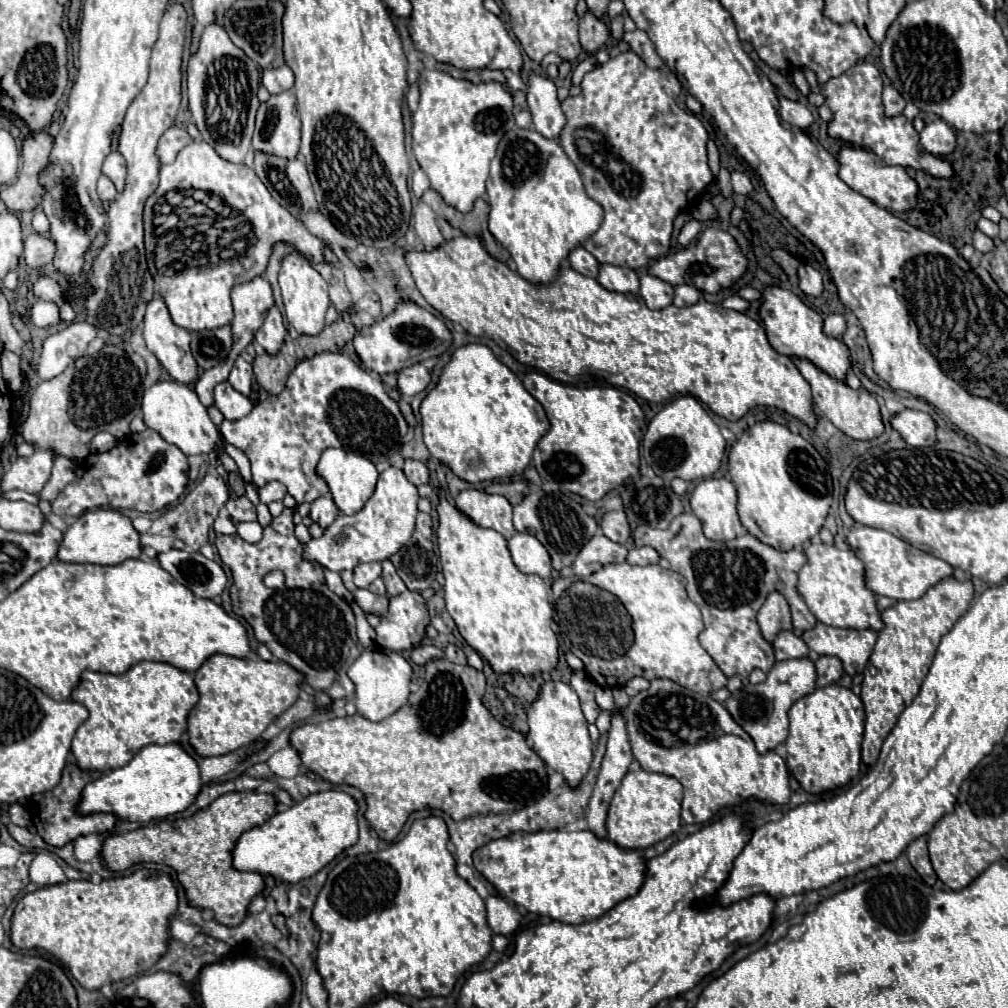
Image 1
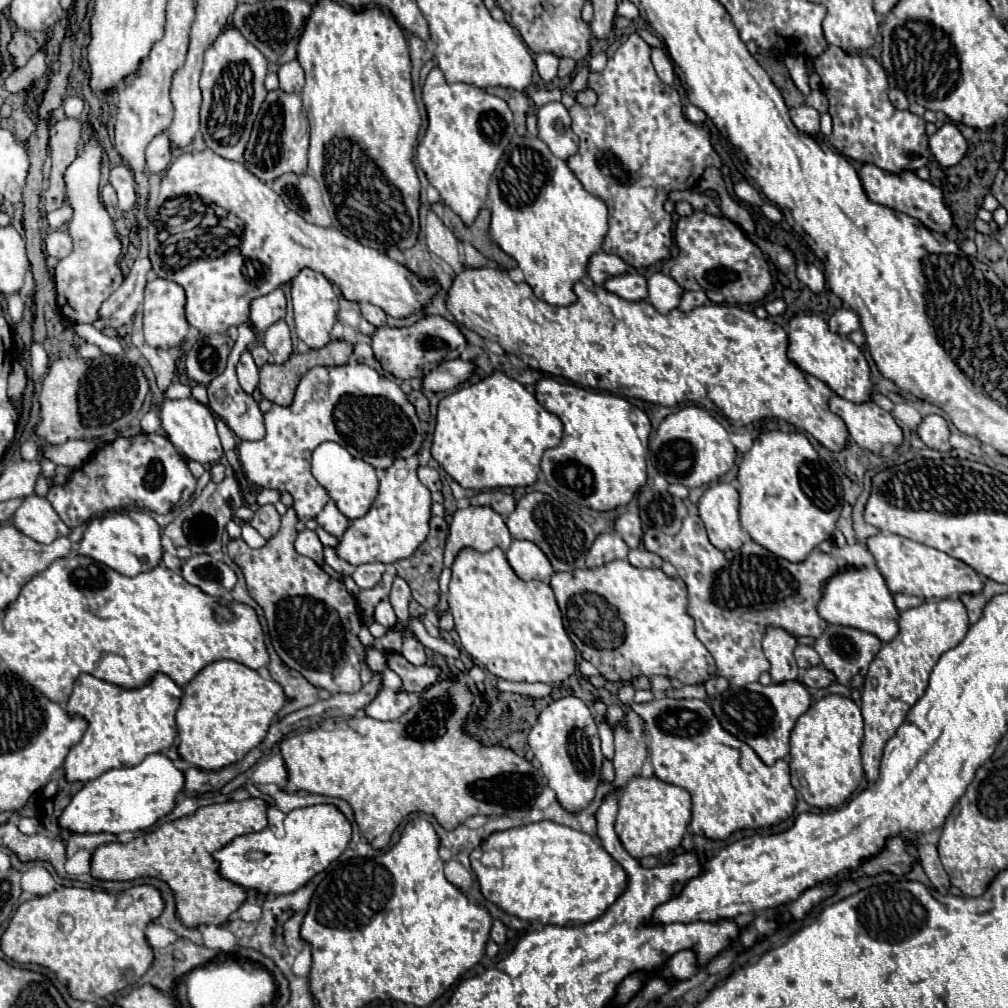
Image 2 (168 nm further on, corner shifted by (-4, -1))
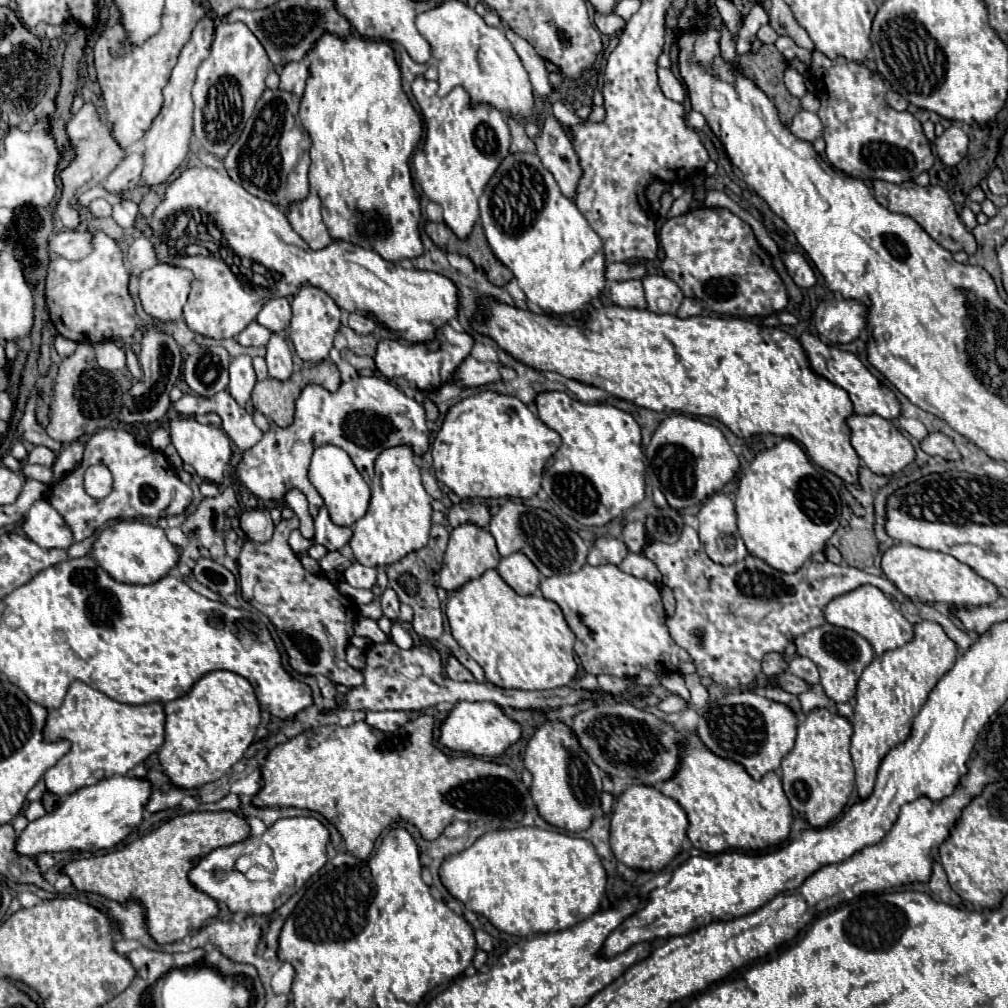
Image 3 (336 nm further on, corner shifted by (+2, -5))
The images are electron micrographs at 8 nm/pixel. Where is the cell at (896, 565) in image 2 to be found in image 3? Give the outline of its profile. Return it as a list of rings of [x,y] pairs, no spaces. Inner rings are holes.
[[[897,543],[891,549],[887,549],[881,557],[881,571],[883,575],[909,599],[919,599],[929,605],[943,601],[947,605],[955,607],[981,607],[989,605],[995,599],[999,599],[999,591],[993,583],[979,577],[971,567],[957,561],[951,555],[921,549],[915,545]]]

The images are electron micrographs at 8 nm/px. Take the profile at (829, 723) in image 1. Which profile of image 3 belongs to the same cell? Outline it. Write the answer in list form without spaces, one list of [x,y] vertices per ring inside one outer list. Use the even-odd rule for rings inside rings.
[[[823,707],[813,709],[801,719],[795,747],[781,763],[785,795],[791,807],[799,811],[799,815],[813,827],[825,827],[825,823],[833,821],[843,811],[855,787],[855,769],[849,753],[851,735],[853,725],[847,717],[841,717]]]

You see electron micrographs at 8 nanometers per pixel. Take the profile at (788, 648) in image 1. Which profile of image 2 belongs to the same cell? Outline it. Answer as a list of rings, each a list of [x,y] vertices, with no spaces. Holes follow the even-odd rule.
[[[797,645],[797,647],[795,647],[795,659],[797,659],[797,665],[799,665],[801,669],[821,665],[819,655],[817,655],[815,649],[809,647],[809,645]]]

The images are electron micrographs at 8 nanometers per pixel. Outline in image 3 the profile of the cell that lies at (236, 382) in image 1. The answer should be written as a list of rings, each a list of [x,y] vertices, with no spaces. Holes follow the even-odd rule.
[[[249,355],[233,357],[229,365],[229,393],[233,395],[233,399],[237,399],[237,403],[241,403],[241,407],[251,399],[255,381],[257,379],[251,365],[251,357]]]

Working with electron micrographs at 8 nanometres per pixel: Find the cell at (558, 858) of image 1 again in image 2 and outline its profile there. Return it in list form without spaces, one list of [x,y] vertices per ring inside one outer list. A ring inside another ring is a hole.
[[[553,821],[497,831],[483,841],[481,851],[482,857],[477,849],[471,853],[479,891],[505,913],[525,921],[583,925],[601,917],[627,887],[627,873],[597,841]]]

